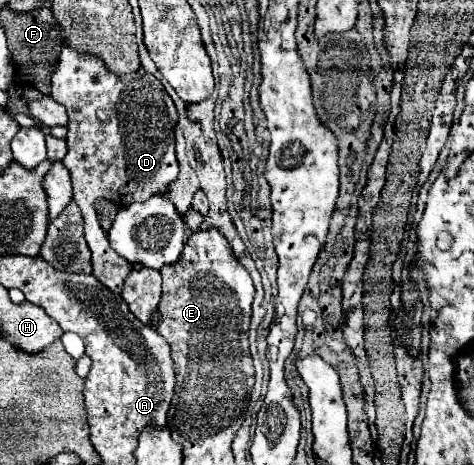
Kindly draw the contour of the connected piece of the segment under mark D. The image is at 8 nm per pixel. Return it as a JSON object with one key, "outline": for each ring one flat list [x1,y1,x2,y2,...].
{"outline":[[64,46,60,52,60,62,52,74,52,98,60,102,68,112,68,154,64,156,64,166,72,176,74,202,80,206,84,219,84,236,92,252,92,276,96,276,106,288,120,294,126,276,132,270,132,264,118,256,108,240,102,234,102,227,94,210,94,200,104,198,124,208,132,202,146,202,154,194,164,194,172,182,178,178,178,162,174,154,174,126,178,120,176,108,162,82,148,74,148,78,138,78,136,74,116,76,106,72,106,66,96,56,76,52,70,46]]}

